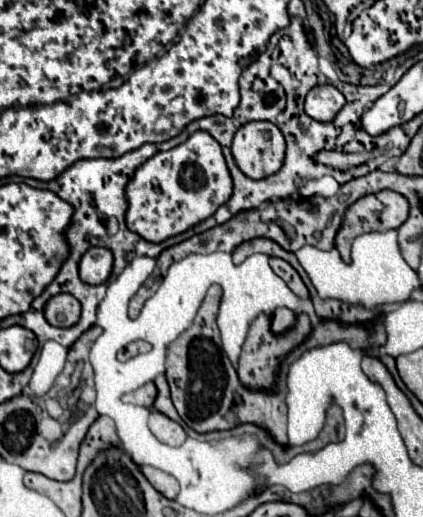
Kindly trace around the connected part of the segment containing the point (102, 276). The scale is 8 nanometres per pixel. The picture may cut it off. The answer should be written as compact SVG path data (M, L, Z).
M91 247L79 263L79 275L89 285L107 283L113 267L113 253L105 247Z

